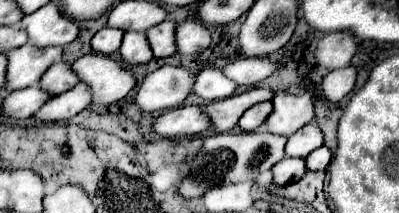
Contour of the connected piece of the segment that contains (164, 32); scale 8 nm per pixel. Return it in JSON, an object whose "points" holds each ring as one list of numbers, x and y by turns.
{"points":[[166,19,160,25,154,25,152,29,148,29,146,37,148,37,150,49,152,49,156,59,158,57,170,57,176,53,174,31,176,31,176,23,172,19]]}

